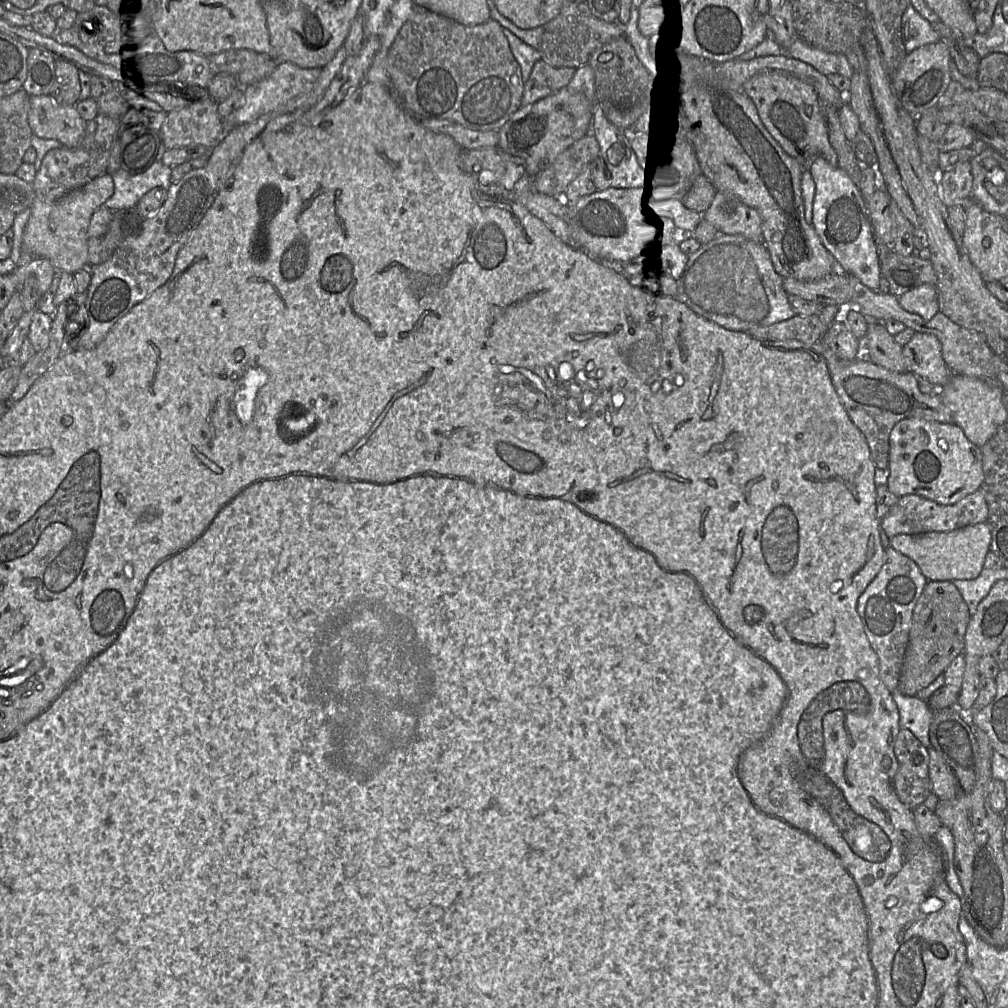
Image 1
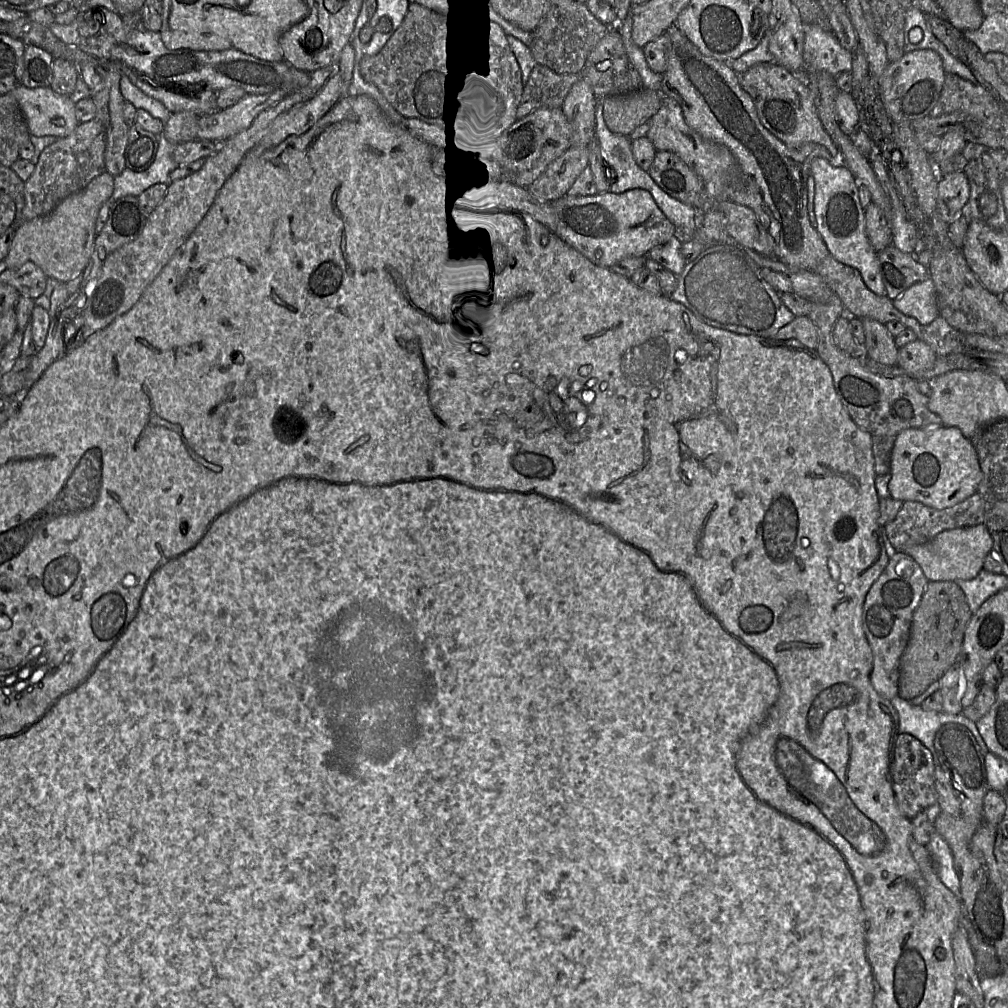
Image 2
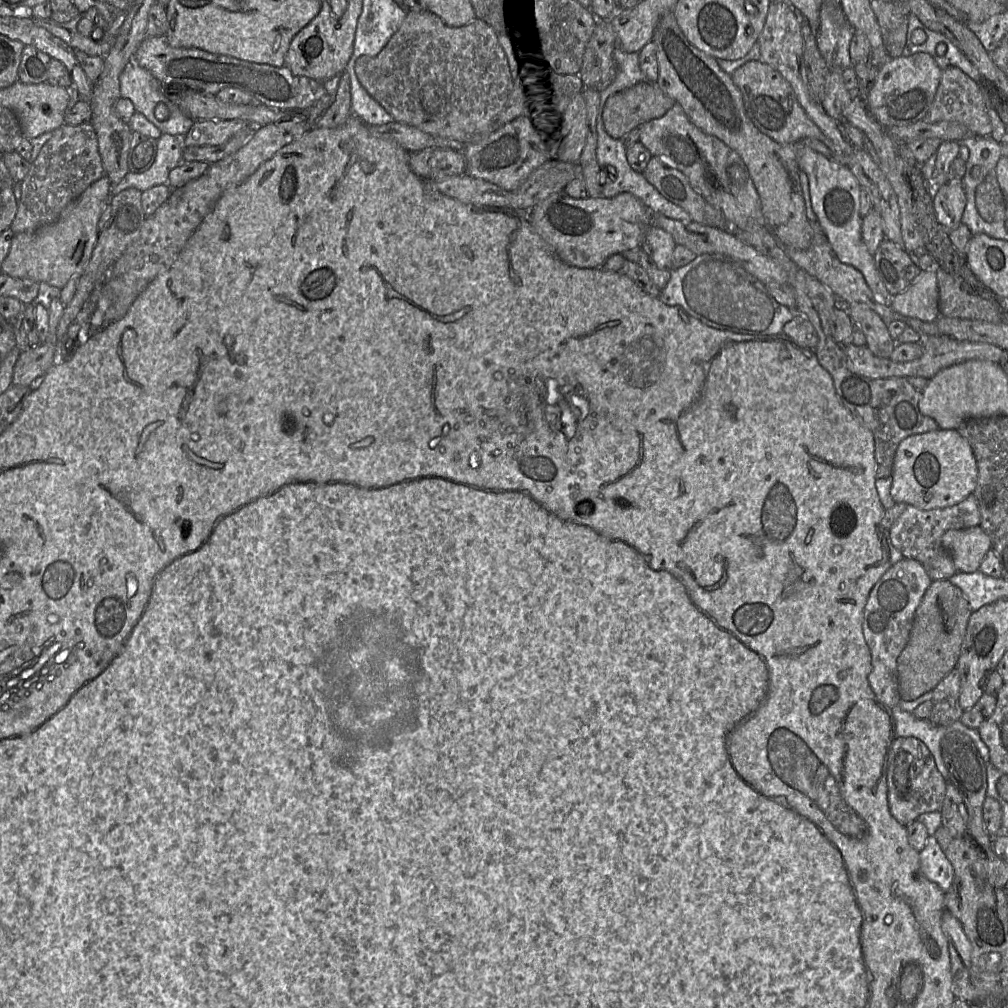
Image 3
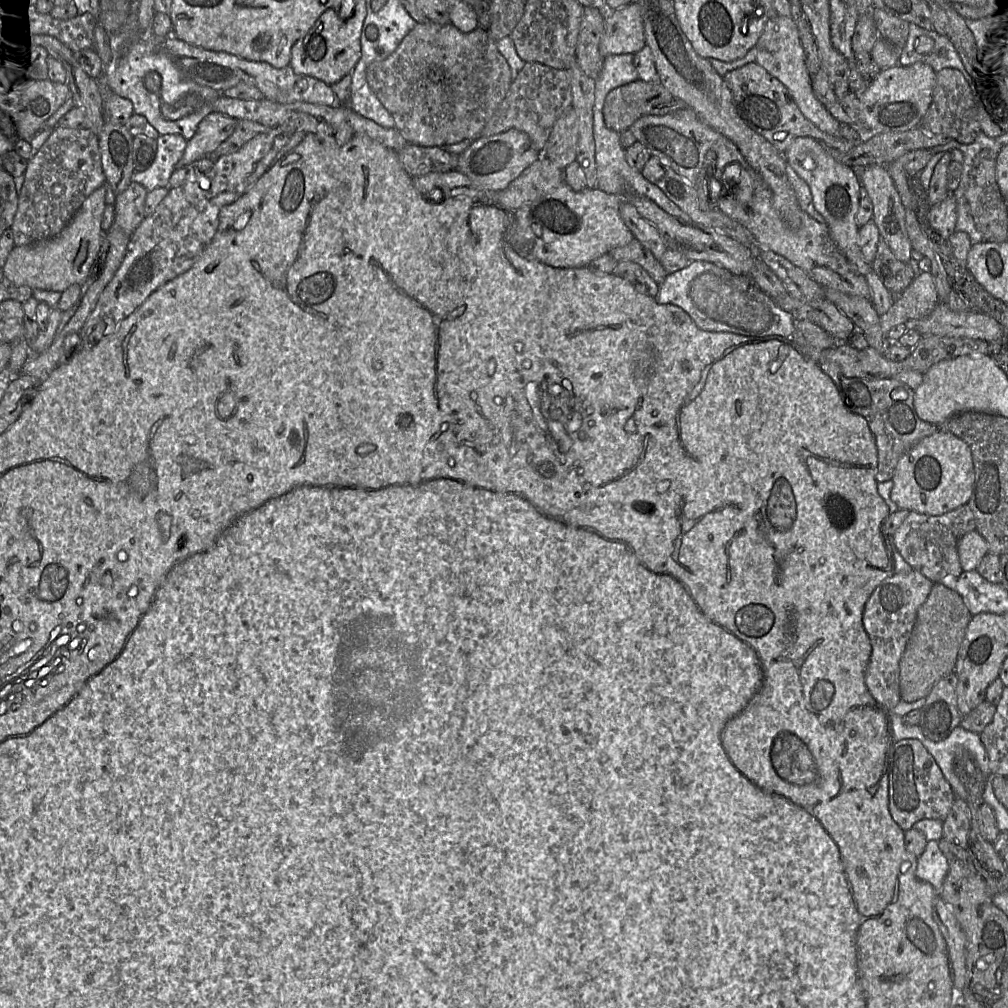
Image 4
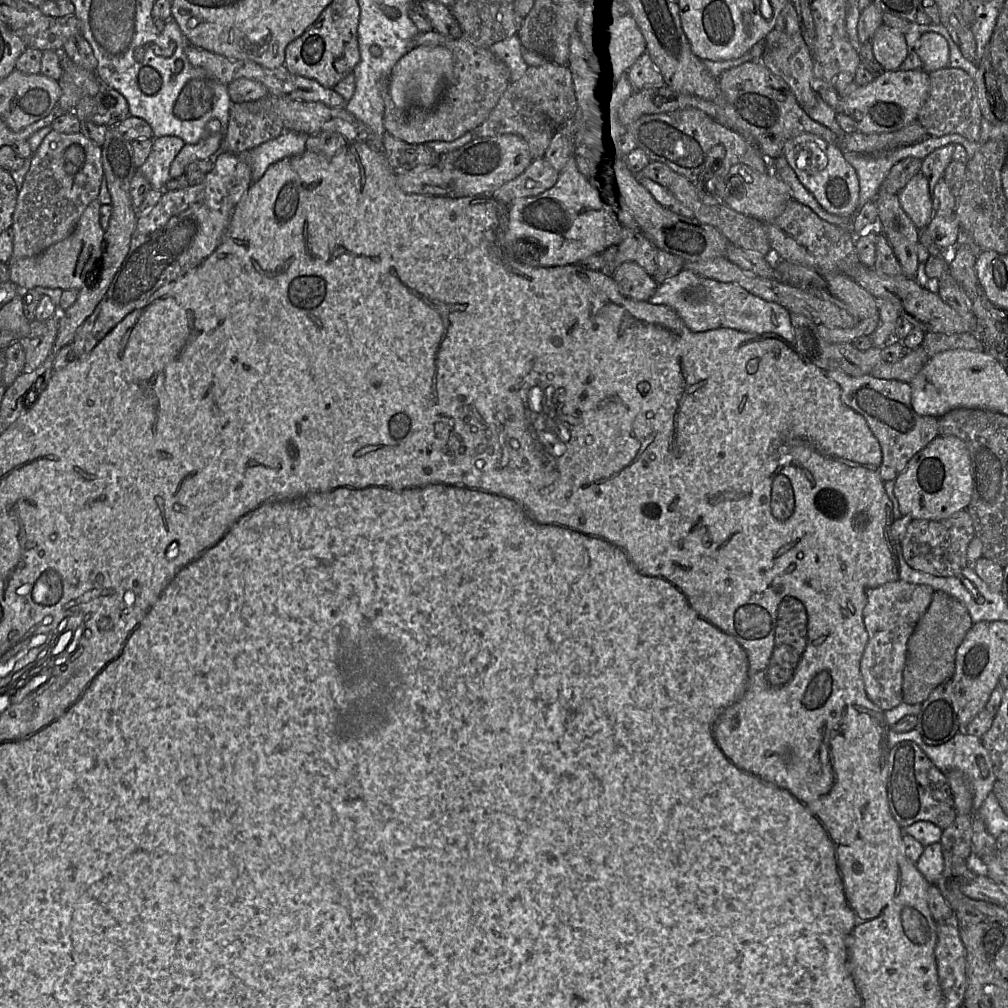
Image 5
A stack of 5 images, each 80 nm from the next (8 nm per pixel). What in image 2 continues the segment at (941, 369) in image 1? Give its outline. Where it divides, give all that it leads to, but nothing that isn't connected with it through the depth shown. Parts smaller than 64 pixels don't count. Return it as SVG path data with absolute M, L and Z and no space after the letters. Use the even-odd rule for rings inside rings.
M919 338L900 347L898 351L898 365L907 374L920 374L931 369L936 358L937 354L932 347Z

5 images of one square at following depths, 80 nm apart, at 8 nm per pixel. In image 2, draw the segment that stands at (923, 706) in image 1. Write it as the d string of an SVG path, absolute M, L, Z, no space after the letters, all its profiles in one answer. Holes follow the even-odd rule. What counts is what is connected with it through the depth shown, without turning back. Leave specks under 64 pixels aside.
M899 695L890 701L899 716L899 734L911 734L931 752L935 766L940 765L937 752L934 747L934 738L940 726L946 722L958 722L965 725L974 735L983 755L989 750L976 727L976 723L964 715L949 715L943 712L925 711L921 705L913 705Z

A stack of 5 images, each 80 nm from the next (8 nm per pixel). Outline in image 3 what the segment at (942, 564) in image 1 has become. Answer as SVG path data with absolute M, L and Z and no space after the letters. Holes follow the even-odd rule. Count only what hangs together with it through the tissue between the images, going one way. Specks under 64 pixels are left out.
M980 526L951 529L942 537L942 545L952 556L957 572L973 573L993 547L992 538Z

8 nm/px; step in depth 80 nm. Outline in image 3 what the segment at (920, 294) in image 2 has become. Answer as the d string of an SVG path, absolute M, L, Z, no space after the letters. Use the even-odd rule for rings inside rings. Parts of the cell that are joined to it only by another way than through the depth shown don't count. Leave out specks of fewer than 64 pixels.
M935 269L923 270L907 289L892 297L891 306L903 316L935 321L940 315Z

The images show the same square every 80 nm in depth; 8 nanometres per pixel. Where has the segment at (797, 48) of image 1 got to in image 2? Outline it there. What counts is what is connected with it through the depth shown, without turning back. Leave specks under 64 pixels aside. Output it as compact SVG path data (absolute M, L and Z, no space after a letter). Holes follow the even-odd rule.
M803 25L803 60L809 70L826 71L832 76L852 71L852 53L843 48L832 31L817 25Z

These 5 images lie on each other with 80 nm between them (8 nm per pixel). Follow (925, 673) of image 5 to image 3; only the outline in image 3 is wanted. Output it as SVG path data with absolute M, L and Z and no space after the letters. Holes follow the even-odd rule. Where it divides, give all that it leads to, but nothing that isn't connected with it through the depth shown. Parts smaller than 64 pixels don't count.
M948 579L932 581L918 606L909 642L898 657L898 691L903 701L913 701L932 691L956 668L971 614L962 590Z

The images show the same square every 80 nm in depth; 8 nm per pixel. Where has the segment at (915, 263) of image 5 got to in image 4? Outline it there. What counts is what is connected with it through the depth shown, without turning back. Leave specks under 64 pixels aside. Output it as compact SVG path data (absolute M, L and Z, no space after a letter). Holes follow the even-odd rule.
M870 165L860 168L858 177L873 204L873 220L879 229L881 239L889 245L898 260L910 263L913 248L905 225L906 211L887 167Z

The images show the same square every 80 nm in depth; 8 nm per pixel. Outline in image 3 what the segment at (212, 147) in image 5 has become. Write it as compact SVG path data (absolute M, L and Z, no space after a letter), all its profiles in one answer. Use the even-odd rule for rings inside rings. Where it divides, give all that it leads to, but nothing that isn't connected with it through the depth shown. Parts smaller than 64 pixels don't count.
M241 119L195 121L189 132L183 137L184 143L186 147L221 145L247 124L250 123Z

